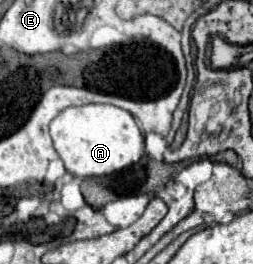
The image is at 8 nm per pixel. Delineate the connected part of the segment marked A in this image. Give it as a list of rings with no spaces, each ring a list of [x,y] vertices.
[[[115,105],[67,107],[51,121],[51,139],[65,169],[75,177],[111,175],[143,157],[143,135],[133,115]]]

